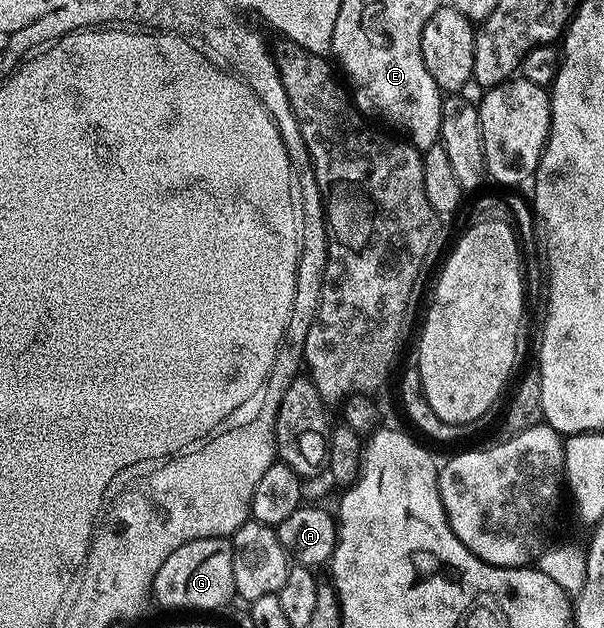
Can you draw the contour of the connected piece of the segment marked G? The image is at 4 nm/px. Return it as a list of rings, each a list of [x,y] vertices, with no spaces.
[[[224,537],[195,539],[179,547],[159,567],[153,580],[152,596],[171,609],[221,609],[235,597],[233,543]]]

